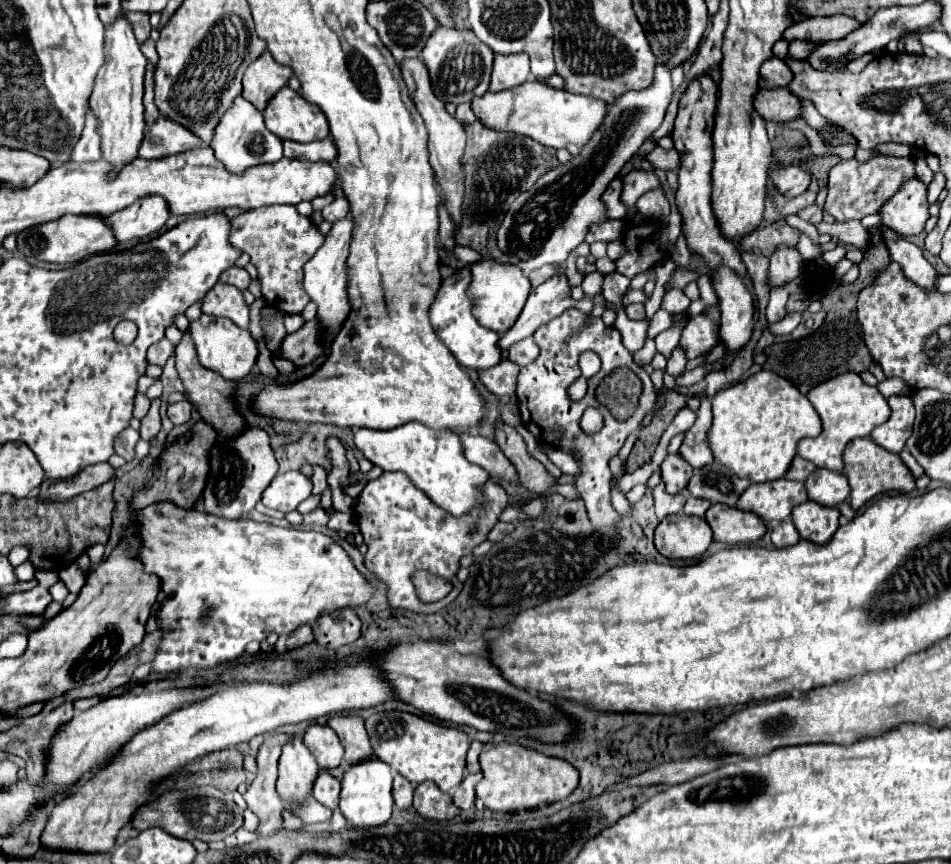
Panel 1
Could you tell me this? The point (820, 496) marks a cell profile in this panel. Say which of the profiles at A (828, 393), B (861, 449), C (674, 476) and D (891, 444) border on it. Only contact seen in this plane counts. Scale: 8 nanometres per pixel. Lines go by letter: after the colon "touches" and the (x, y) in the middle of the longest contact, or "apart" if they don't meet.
A: touches (830, 469)
B: touches (848, 483)
C: apart
D: apart

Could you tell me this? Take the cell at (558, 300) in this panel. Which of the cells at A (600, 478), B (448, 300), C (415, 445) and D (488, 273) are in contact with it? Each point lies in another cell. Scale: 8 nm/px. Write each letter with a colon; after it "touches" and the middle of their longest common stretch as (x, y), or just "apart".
A: touches (559, 315)
B: touches (498, 342)
C: apart
D: touches (519, 312)

